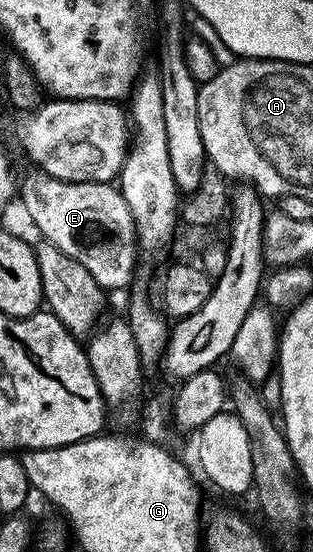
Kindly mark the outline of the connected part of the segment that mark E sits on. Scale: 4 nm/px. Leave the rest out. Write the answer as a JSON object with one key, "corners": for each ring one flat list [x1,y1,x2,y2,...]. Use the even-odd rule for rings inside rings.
{"corners":[[43,172,35,173,25,182,23,179,18,198,24,201,29,220,40,229,39,237,78,260,105,291,126,285,136,266,138,235,134,216,119,189,106,182,63,182]]}

